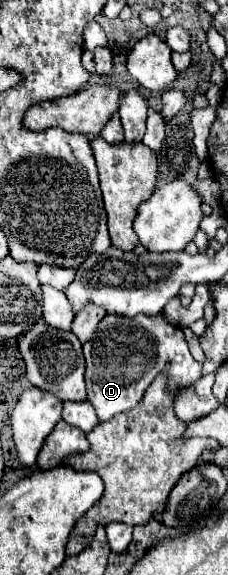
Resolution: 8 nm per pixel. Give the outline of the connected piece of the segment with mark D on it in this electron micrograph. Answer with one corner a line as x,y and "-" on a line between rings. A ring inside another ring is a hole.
106,315
94,333
94,339
84,345
86,357
86,391
88,401
94,405
98,421
108,421
118,413
130,411
138,405
144,391
152,383
152,379
164,371
166,363
170,363
168,371
168,389
176,393
180,385
192,383
202,377
202,365
194,361
188,351
188,343
180,327
170,325
164,315
138,315
138,317
118,317

